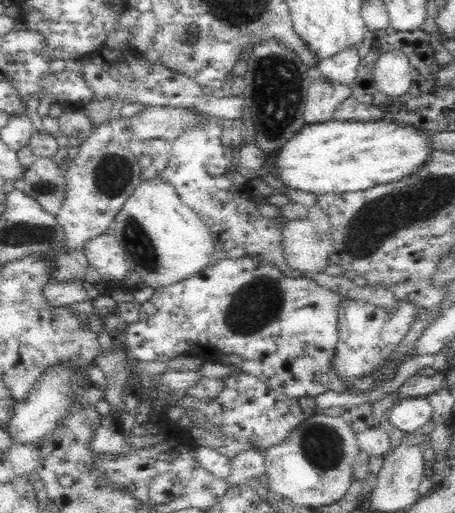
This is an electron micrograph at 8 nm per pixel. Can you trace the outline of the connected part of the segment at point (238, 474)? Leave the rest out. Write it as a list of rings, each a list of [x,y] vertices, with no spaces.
[[[249,448],[232,459],[231,474],[226,479],[229,487],[250,481],[262,481],[265,476],[265,456],[261,448]]]

